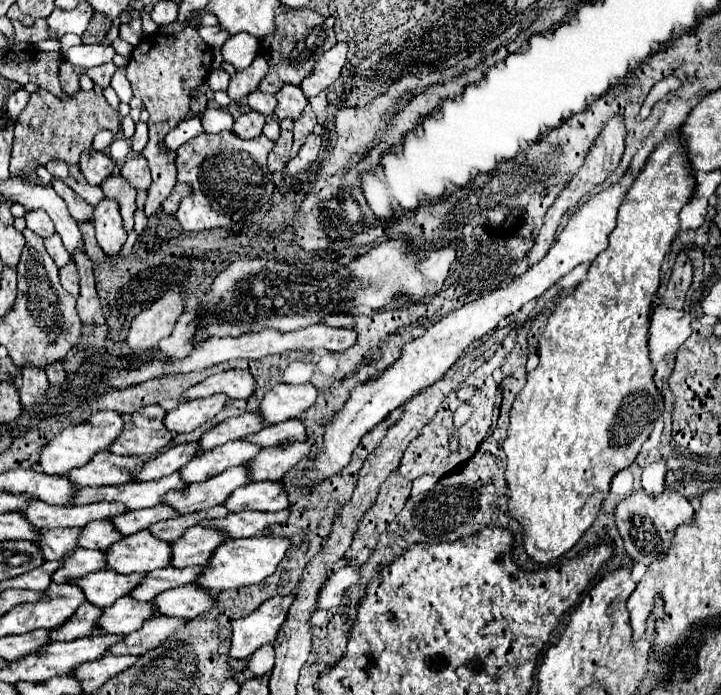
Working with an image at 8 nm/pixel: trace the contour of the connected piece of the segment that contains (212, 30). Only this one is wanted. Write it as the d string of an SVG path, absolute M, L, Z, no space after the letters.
M216 25L216 27L198 27L198 31L200 31L200 35L202 35L202 39L210 45L210 47L214 47L214 49L222 49L222 45L224 45L224 41L228 39L228 35L222 31L222 27L220 25Z

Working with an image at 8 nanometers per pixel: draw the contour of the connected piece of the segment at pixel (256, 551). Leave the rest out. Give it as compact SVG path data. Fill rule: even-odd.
M256 535L250 539L234 539L234 541L228 539L222 543L222 547L216 547L216 553L212 553L212 559L208 561L208 571L204 571L204 575L200 575L196 583L200 583L200 587L208 587L208 591L226 591L260 583L262 579L270 577L276 571L288 547L290 547L288 539L268 535Z

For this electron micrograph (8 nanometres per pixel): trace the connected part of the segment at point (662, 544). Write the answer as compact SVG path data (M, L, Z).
M638 489L616 505L614 521L620 537L624 539L624 549L632 557L632 561L650 565L656 561L658 555L662 555L668 549L674 529L680 523L692 523L692 513L694 509L682 493L664 491L660 495L648 495L644 489Z

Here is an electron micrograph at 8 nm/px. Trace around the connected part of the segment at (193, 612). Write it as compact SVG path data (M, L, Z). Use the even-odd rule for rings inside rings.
M194 583L168 589L156 595L156 599L152 599L152 605L156 607L156 615L168 615L178 619L194 619L196 615L210 609L212 603L214 597Z

